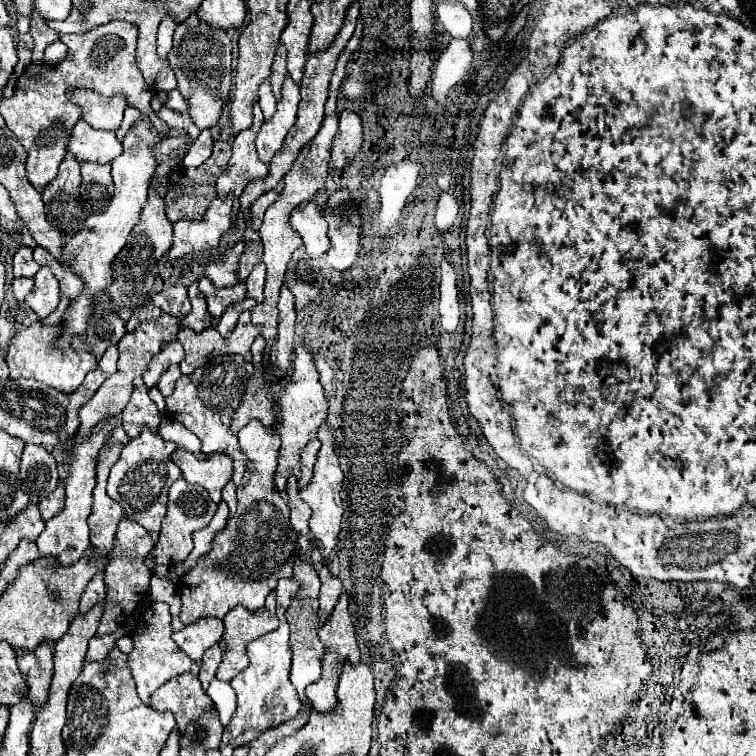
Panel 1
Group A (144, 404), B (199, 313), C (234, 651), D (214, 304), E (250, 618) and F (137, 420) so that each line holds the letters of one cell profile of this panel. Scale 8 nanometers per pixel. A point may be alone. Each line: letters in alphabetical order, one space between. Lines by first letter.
A F
B
C E
D

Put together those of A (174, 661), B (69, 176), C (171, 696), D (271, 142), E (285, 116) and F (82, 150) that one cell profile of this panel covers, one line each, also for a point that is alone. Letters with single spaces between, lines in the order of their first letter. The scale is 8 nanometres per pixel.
A
B
C
D E
F

